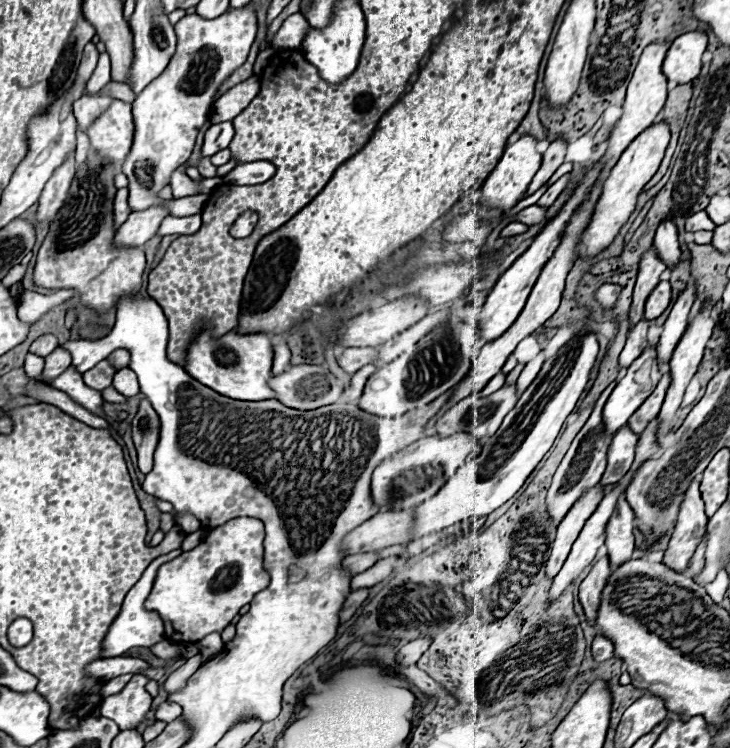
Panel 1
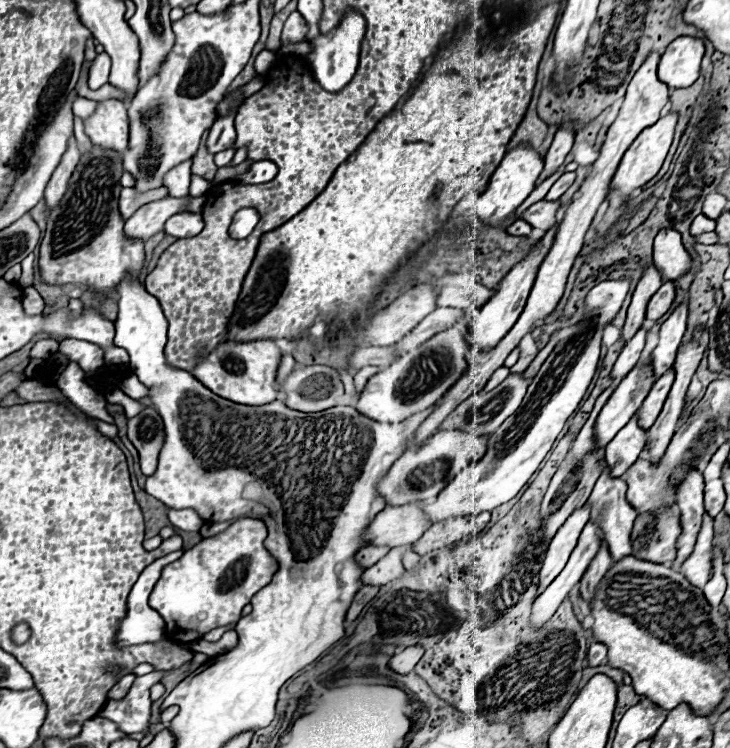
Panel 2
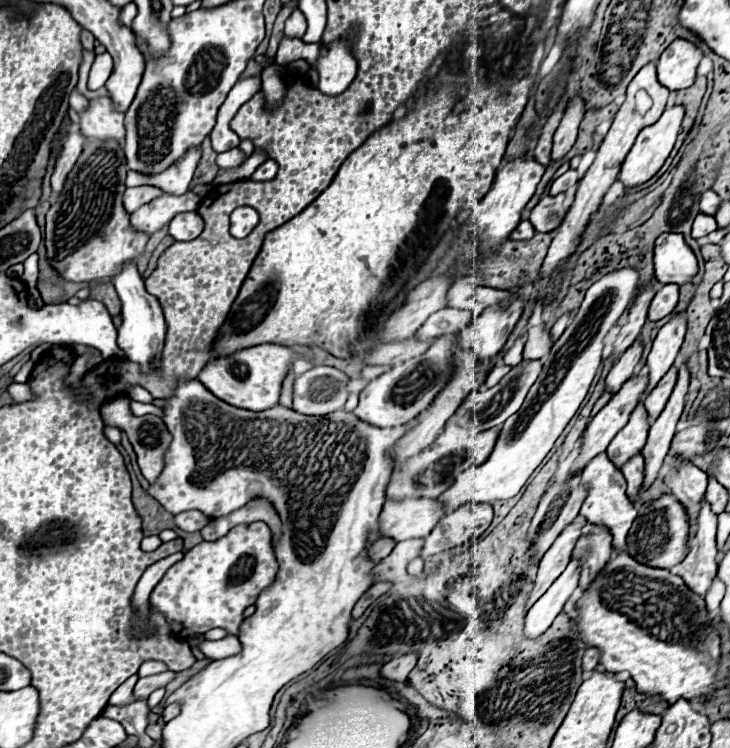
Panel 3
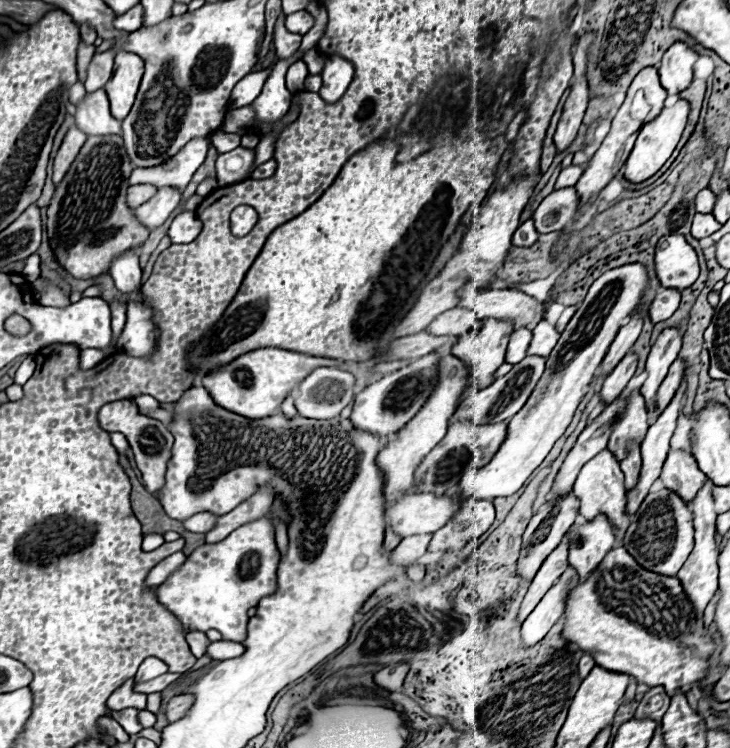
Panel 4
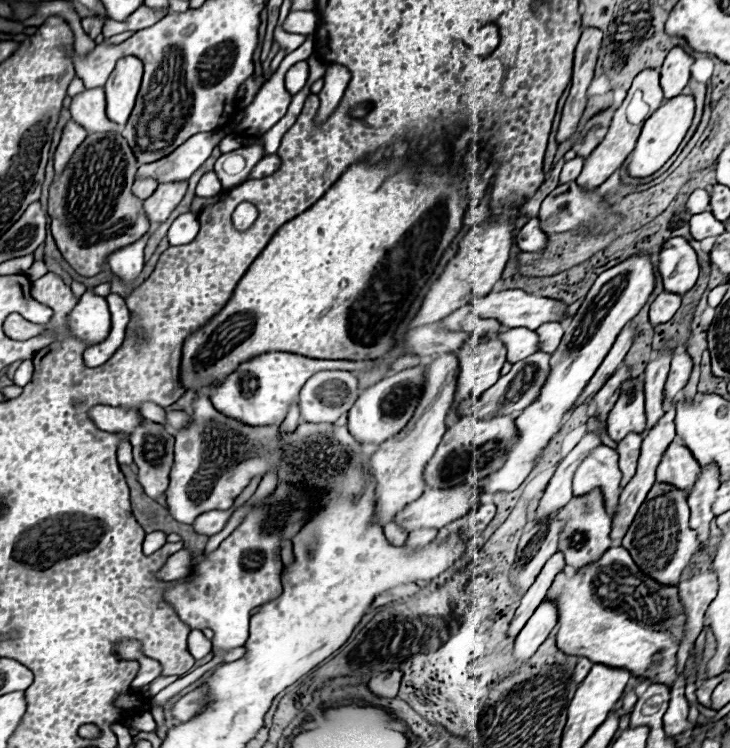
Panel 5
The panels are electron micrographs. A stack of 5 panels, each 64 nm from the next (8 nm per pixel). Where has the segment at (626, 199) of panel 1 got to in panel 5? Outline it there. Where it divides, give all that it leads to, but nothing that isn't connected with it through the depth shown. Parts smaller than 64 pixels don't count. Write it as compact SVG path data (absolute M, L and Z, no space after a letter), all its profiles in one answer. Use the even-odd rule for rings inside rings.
M678 94L674 96L672 100L664 102L646 122L644 122L644 128L642 128L642 134L636 142L636 148L634 148L634 156L632 156L632 162L628 164L628 172L630 176L636 176L636 178L644 178L644 176L650 176L654 174L656 170L662 168L662 164L678 150L682 138L686 136L690 124L692 124L692 118L694 118L694 96L692 94Z

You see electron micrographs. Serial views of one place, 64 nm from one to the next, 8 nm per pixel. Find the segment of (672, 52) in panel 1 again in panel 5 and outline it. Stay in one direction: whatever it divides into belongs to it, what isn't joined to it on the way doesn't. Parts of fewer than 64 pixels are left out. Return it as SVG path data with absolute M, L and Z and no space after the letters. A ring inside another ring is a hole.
M672 48L664 60L664 66L662 66L662 76L660 76L660 82L662 82L662 92L664 92L664 98L674 98L678 96L688 80L690 80L690 66L694 64L694 58L690 58L682 48Z

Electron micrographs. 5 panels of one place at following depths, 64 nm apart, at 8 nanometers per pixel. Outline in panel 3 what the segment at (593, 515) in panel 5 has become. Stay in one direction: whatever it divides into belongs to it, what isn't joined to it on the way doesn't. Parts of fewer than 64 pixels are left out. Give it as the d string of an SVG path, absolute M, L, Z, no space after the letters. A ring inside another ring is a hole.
M592 526L588 534L582 534L576 542L576 556L582 560L580 570L580 588L586 590L588 584L596 578L600 568L610 558L612 552L612 534L604 526Z

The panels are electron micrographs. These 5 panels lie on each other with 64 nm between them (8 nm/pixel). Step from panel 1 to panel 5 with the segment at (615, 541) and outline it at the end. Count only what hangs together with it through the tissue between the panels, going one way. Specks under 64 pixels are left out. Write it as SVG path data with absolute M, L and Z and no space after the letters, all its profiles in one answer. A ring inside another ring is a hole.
M600 444L596 446L574 472L574 496L584 496L586 492L600 488L604 492L604 504L610 514L616 512L620 498L620 478L618 454L616 450Z

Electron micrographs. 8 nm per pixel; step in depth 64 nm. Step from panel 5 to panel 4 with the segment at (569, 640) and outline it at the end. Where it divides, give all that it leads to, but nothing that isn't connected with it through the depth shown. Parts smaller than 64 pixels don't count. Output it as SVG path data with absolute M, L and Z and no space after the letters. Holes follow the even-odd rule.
M622 546L612 548L600 566L596 566L596 570L592 570L584 582L578 582L570 590L564 610L562 640L576 644L582 652L590 654L598 666L612 672L630 674L638 680L638 684L646 684L648 688L664 686L670 696L674 696L676 688L682 688L684 692L694 688L706 676L708 658L714 652L712 638L708 632L702 634L702 624L694 626L692 606L682 592L678 578L658 576L640 568Z

